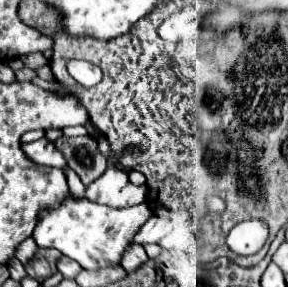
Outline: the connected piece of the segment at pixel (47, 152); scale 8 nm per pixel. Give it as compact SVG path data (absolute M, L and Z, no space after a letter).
M41 138L31 144L23 144L23 152L27 158L31 158L39 166L53 166L53 168L65 168L65 158L63 154L55 148L53 142L47 138Z

